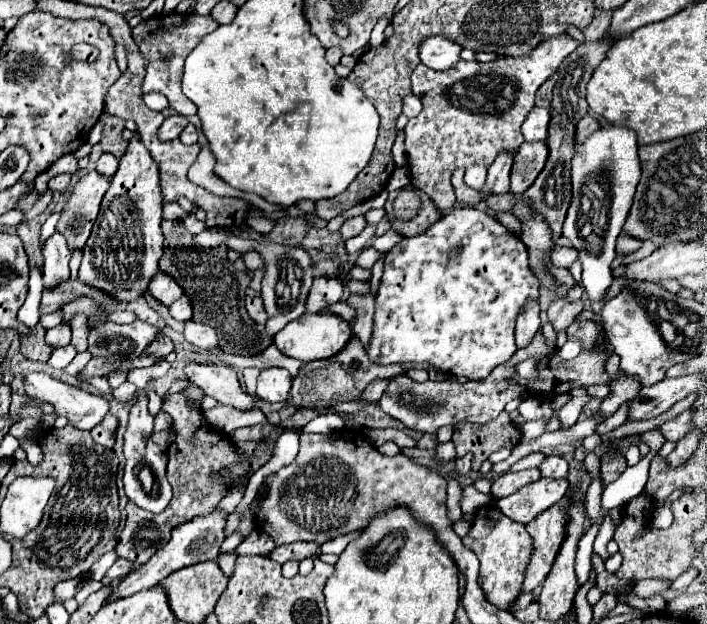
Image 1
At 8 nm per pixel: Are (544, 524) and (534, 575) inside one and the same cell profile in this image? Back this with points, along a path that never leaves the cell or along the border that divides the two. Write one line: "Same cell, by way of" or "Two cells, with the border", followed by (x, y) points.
Same cell, by way of (539, 551)

